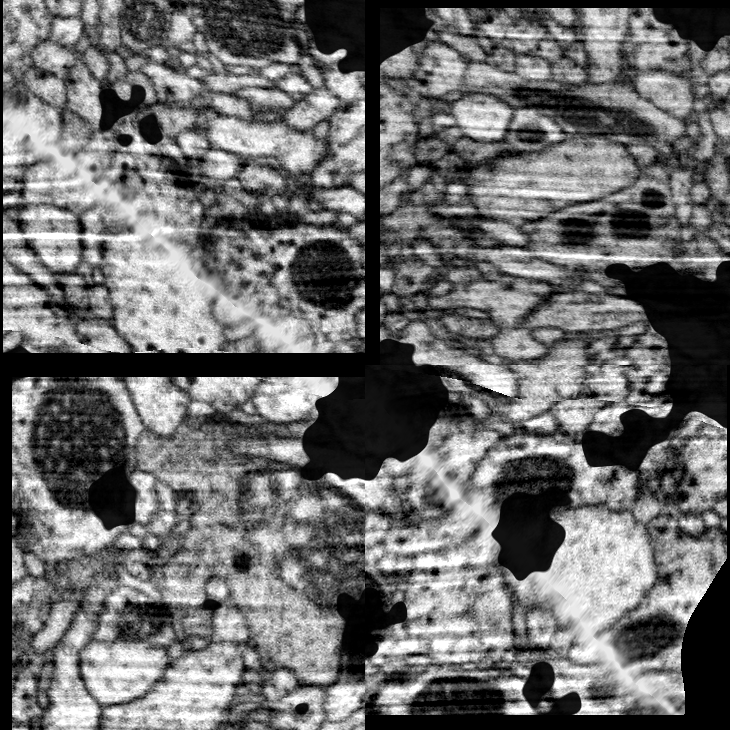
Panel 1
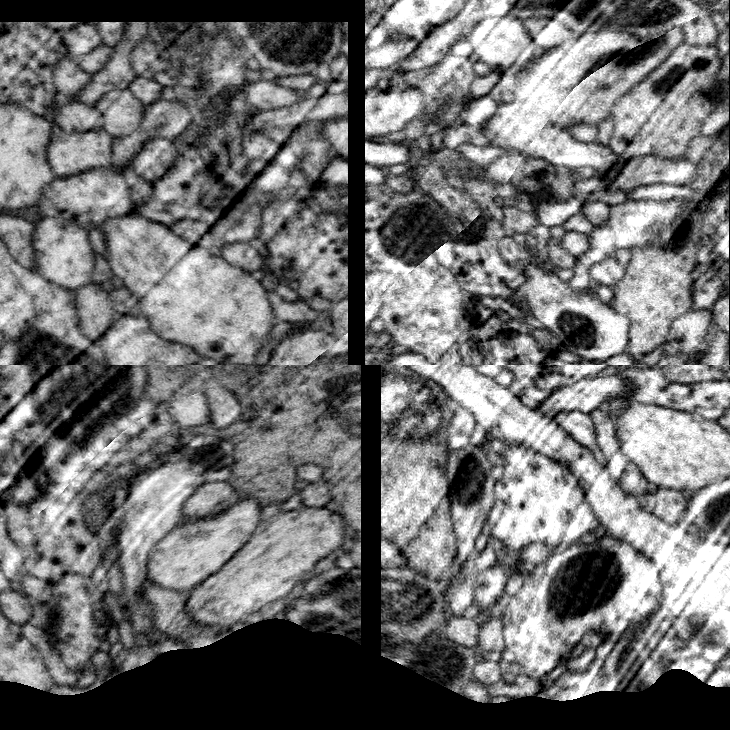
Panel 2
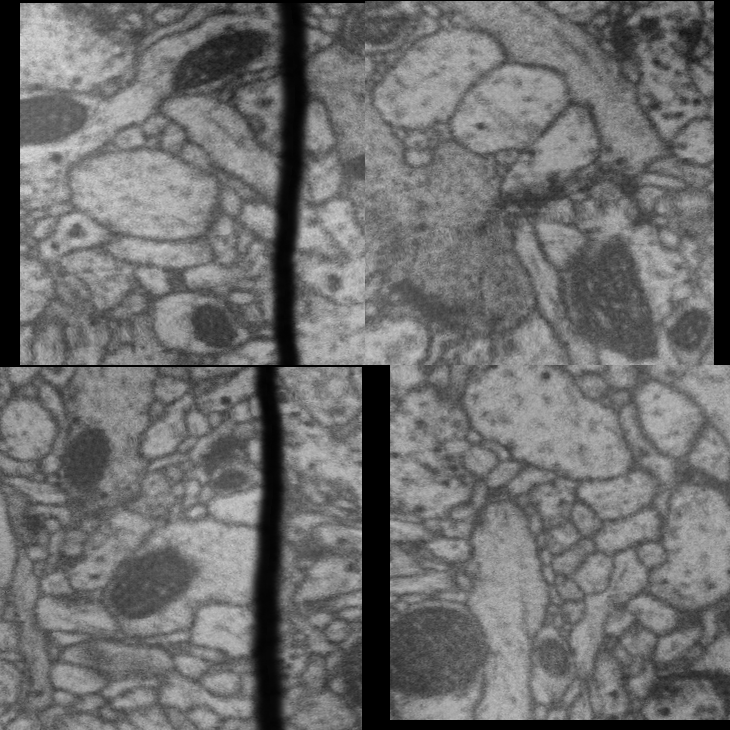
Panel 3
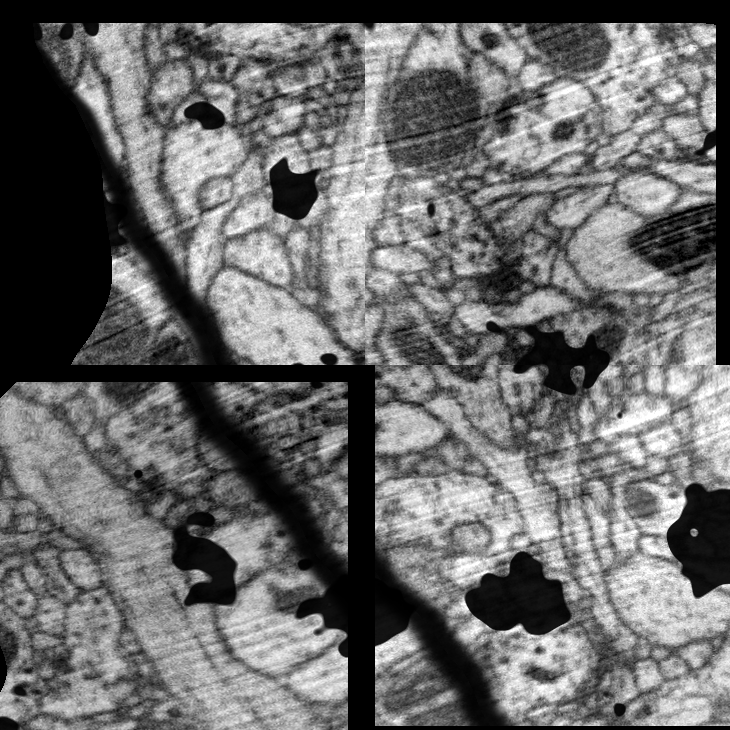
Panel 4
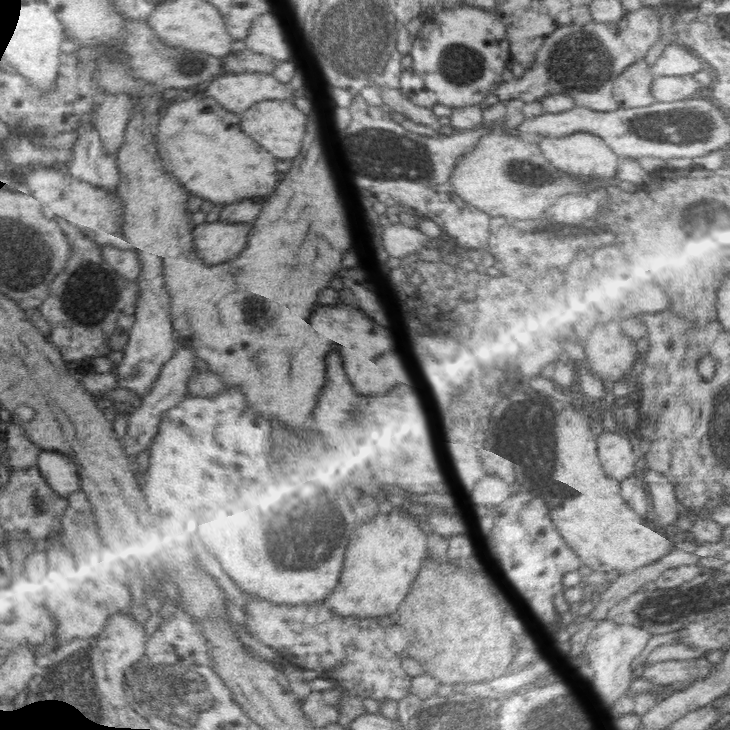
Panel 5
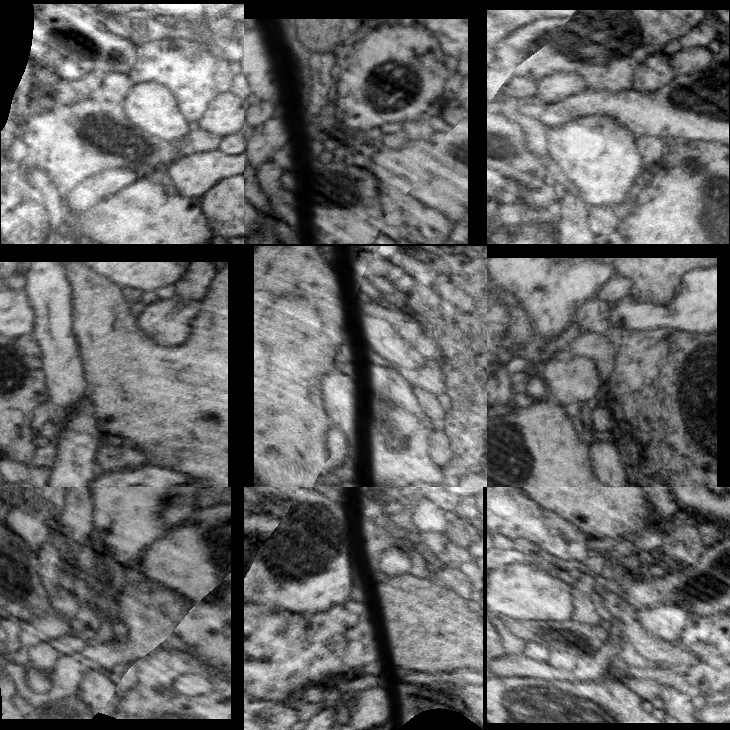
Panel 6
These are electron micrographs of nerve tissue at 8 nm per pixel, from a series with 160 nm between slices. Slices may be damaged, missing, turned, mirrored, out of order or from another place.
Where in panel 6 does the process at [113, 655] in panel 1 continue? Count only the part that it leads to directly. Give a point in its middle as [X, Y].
[299, 548]

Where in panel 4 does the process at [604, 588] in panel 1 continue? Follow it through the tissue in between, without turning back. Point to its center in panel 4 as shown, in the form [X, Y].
[665, 603]

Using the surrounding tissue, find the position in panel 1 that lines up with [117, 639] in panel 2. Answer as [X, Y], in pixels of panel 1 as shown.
[44, 723]

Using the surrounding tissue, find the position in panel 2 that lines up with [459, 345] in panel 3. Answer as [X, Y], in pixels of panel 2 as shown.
[227, 360]

